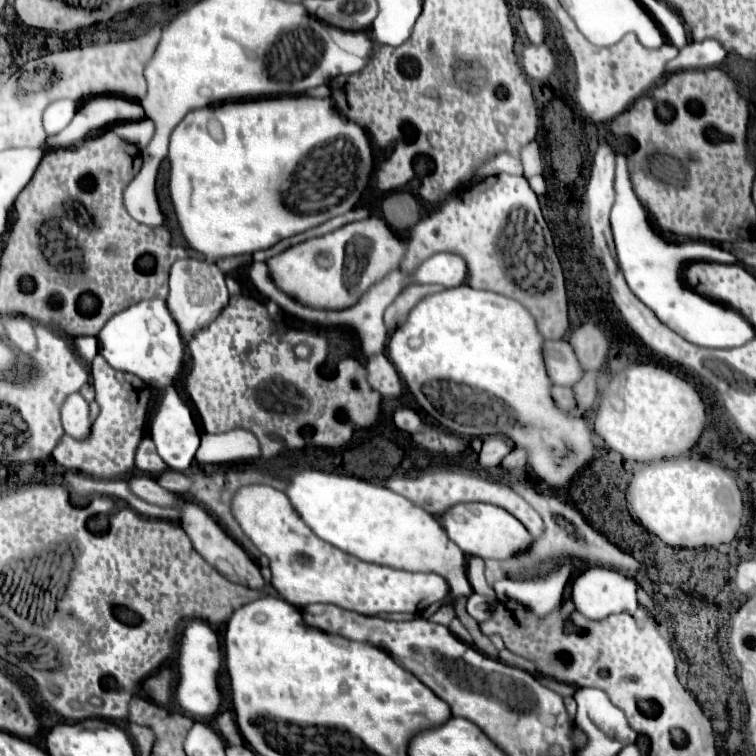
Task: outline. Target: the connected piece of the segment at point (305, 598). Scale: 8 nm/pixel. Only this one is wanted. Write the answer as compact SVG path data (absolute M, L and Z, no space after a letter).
M244 486L232 500L232 512L240 528L268 556L272 570L272 586L282 598L298 608L306 604L336 604L364 616L382 612L424 612L430 604L450 602L452 590L438 574L414 574L388 566L368 564L340 548L320 540L298 516L288 496L270 486Z

